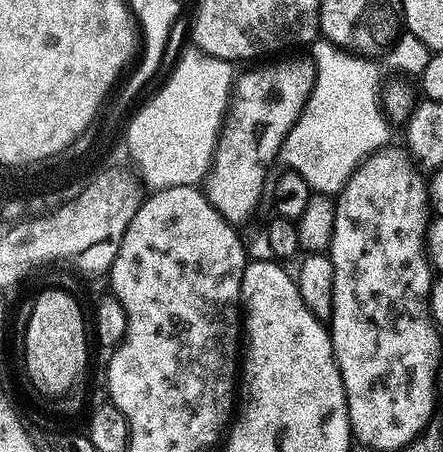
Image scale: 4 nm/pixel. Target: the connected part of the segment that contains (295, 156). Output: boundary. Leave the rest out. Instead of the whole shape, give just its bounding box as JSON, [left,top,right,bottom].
[279,40,390,196]

